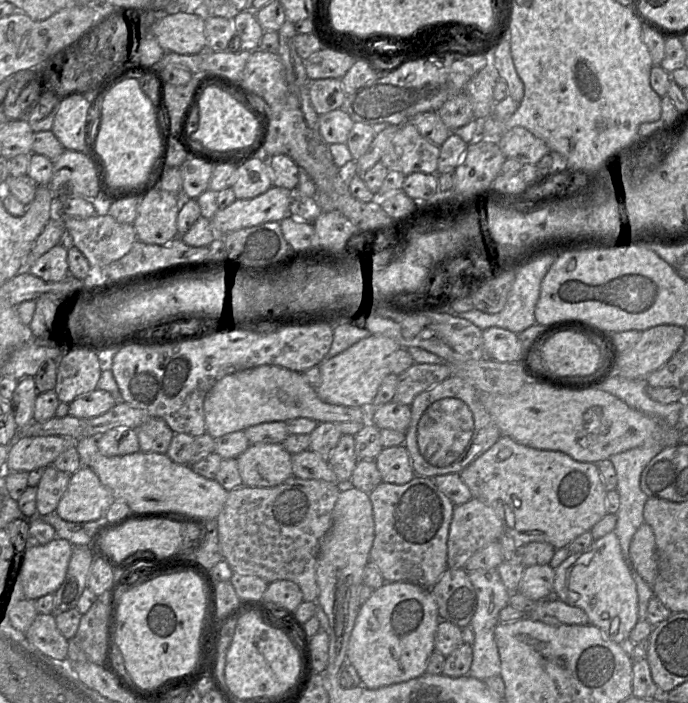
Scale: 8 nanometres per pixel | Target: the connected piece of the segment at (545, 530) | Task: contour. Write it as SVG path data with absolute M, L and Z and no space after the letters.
M502 435L459 475L469 488L472 498L482 501L495 511L502 522L503 534L522 545L545 542L552 545L555 550L567 547L575 538L589 532L607 514L607 491L597 464L576 461L561 451L531 448L508 436Z

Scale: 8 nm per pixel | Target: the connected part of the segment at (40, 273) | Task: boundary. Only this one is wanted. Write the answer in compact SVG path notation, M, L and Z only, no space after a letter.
M58 244L43 254L30 268L29 273L44 281L59 282L69 274L67 257L67 248Z

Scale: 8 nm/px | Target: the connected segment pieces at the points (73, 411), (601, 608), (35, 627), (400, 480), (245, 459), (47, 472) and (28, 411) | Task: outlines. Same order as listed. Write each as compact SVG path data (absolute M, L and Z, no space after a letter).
M97 388L70 402L68 415L90 419L104 414L117 403L118 400L110 392Z
M613 531L594 540L587 549L569 554L555 568L553 597L581 608L589 624L599 628L607 639L618 644L628 639L639 620L638 596L635 581Z
M38 613L26 632L26 637L49 657L68 659L68 640L58 630L53 614Z
M404 445L383 448L375 462L382 482L404 485L416 476Z
M251 444L236 460L242 483L274 487L293 475L291 454L282 444Z
M45 467L43 475L37 484L36 513L47 515L55 512L56 507L65 493L71 474L55 468Z
M26 376L18 380L10 404L19 430L33 421L34 402L38 393L34 377Z

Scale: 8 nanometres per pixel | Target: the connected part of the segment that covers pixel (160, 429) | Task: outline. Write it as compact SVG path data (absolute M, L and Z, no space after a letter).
M151 417L134 429L138 436L139 449L146 453L166 453L174 436L167 423L158 417Z

